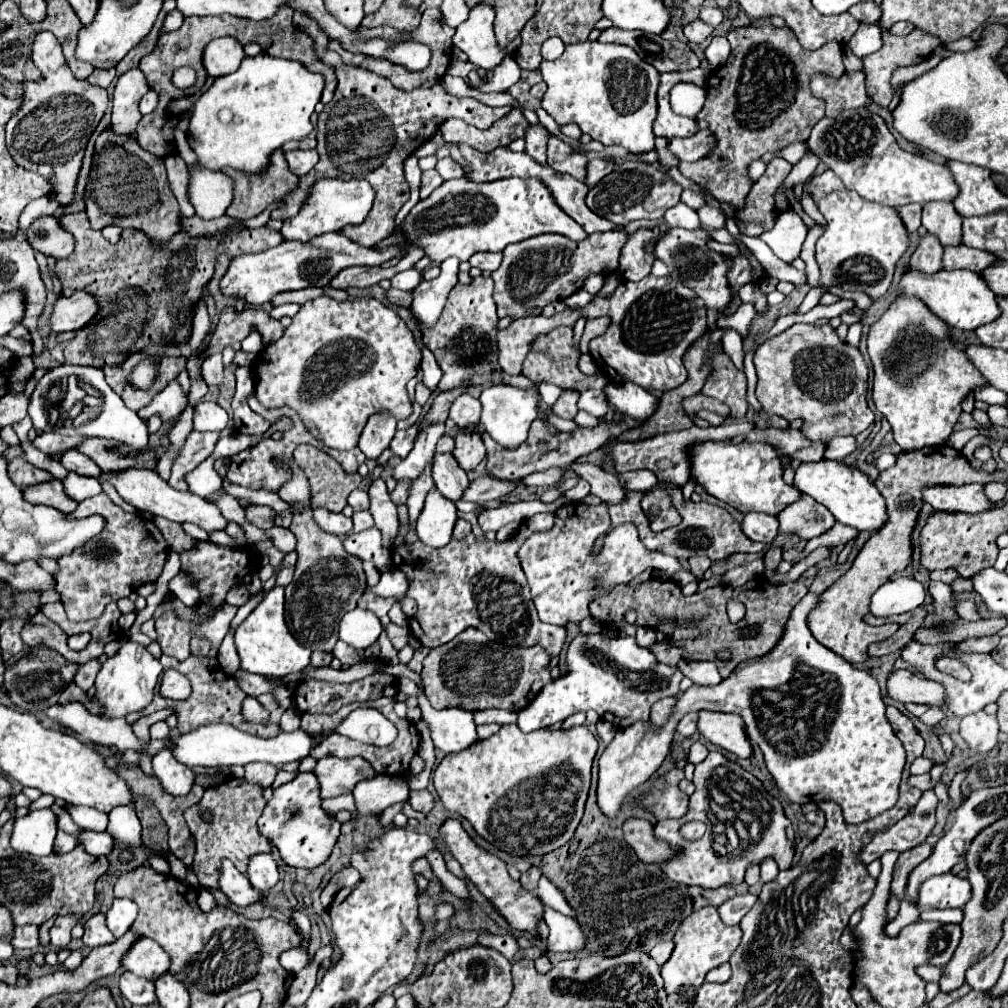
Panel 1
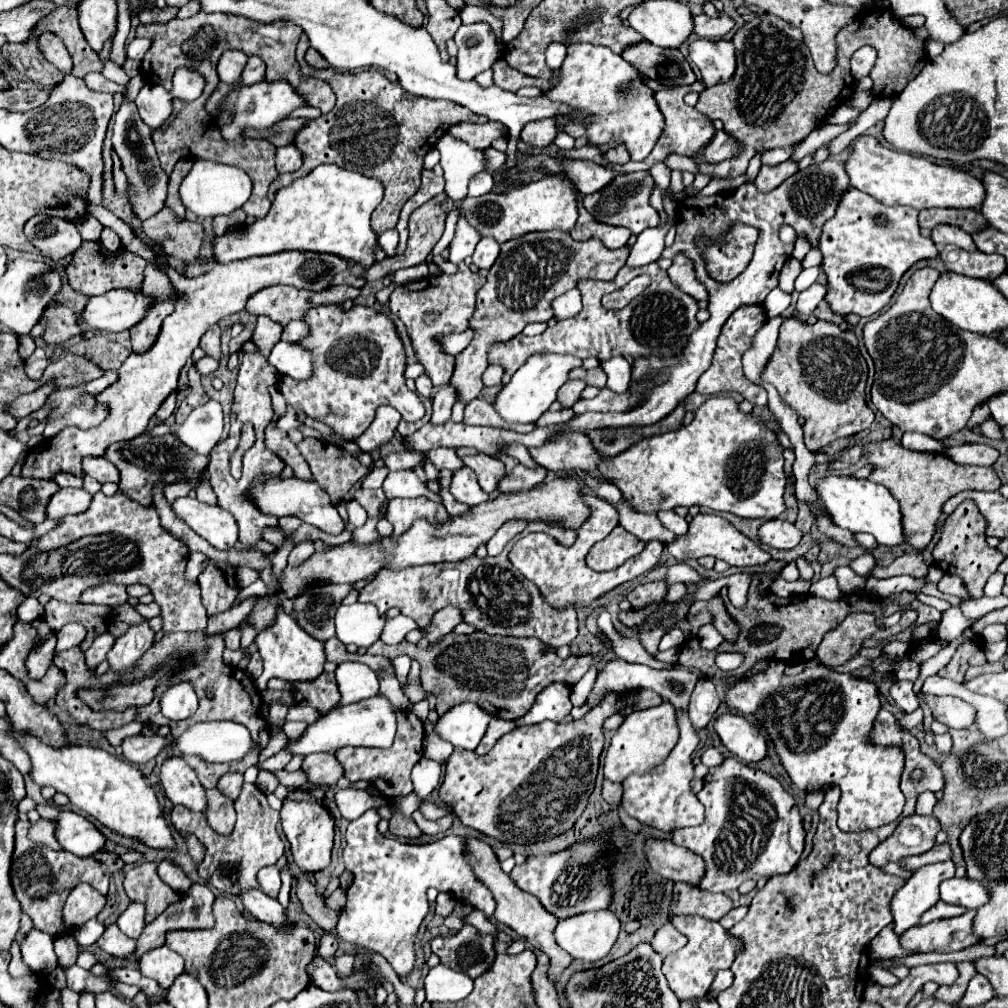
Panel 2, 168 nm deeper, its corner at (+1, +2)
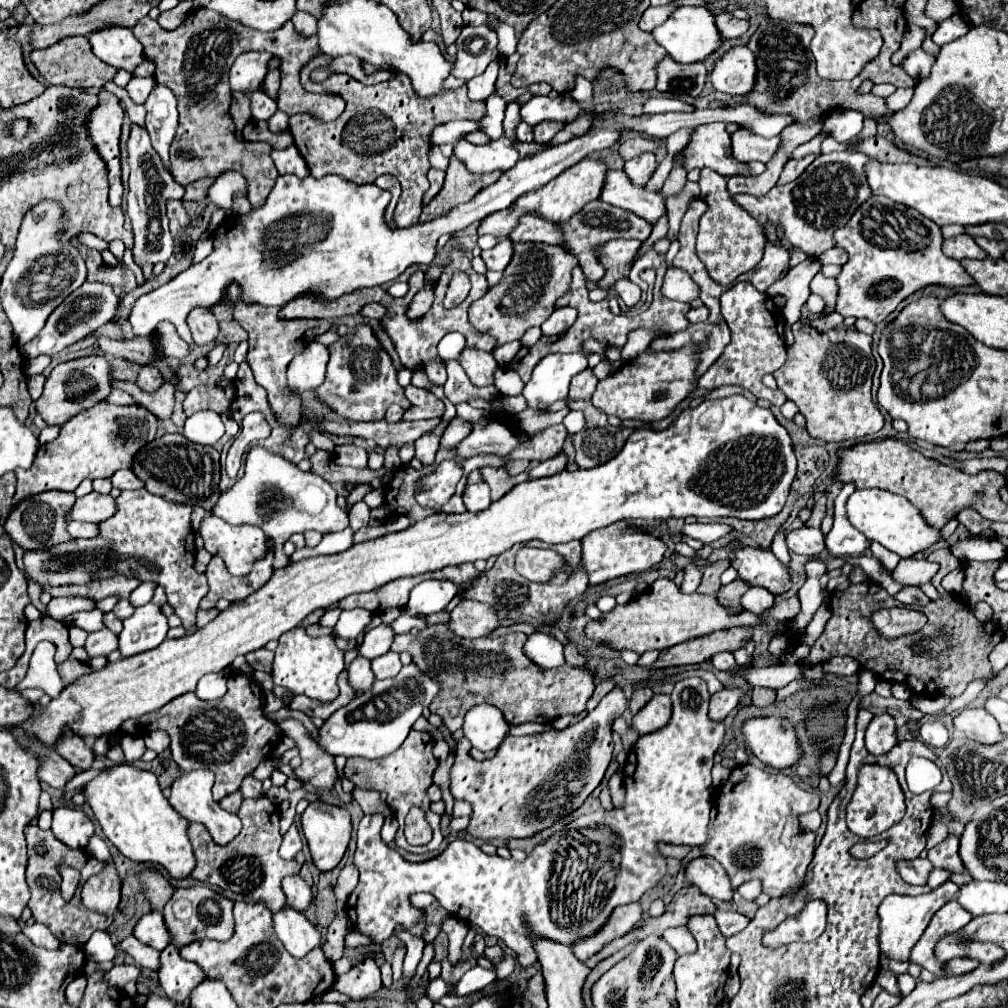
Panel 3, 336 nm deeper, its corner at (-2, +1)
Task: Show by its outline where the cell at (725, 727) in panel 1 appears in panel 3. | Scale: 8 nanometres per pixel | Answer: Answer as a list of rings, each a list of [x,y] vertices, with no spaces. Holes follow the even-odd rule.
[[[753,717],[743,723],[745,747],[773,769],[785,769],[799,759],[793,723],[777,717]]]

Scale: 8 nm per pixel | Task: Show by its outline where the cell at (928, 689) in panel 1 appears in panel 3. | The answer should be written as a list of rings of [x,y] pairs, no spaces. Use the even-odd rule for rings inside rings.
[[[977,707],[977,709],[963,709],[953,719],[953,727],[963,737],[967,737],[971,741],[977,741],[981,745],[997,743],[1003,737],[995,717],[991,717],[991,713],[987,713],[981,707]]]

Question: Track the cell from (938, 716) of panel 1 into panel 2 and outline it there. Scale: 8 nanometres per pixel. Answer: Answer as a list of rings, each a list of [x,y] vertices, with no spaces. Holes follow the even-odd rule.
[[[918,708],[918,710],[914,710],[912,714],[906,714],[904,718],[900,718],[898,720],[898,726],[902,728],[902,730],[912,730],[914,726],[918,726],[922,722],[922,708]]]

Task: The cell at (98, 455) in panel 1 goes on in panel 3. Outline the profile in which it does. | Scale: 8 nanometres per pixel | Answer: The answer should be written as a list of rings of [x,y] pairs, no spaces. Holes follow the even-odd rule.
[[[167,433],[151,441],[151,445],[143,447],[133,457],[131,469],[145,483],[145,489],[149,493],[163,497],[165,501],[191,503],[191,505],[201,505],[205,509],[211,509],[221,495],[219,491],[219,477],[221,477],[219,451],[215,447],[191,443],[181,433],[173,433],[173,435]]]

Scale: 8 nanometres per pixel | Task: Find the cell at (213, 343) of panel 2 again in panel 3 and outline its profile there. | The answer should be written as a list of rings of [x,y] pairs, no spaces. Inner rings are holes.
[[[201,307],[193,309],[187,317],[187,323],[197,345],[209,345],[219,335],[219,323],[209,309],[201,309]]]

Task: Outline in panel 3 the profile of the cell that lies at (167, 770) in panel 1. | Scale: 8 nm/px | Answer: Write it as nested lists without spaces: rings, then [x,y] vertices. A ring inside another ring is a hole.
[[[195,769],[195,771],[183,771],[171,785],[171,797],[169,803],[171,807],[185,817],[187,821],[195,821],[195,823],[203,823],[213,841],[219,845],[227,845],[231,839],[237,837],[237,833],[241,831],[241,819],[237,815],[227,813],[225,809],[219,807],[219,803],[213,799],[211,795],[211,787],[213,787],[213,773],[209,769]]]

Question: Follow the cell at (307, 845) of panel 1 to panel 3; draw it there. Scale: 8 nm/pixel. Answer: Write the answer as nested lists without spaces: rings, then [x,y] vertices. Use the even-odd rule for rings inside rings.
[[[315,801],[301,813],[301,829],[315,867],[331,871],[341,861],[351,839],[349,813],[343,807]]]

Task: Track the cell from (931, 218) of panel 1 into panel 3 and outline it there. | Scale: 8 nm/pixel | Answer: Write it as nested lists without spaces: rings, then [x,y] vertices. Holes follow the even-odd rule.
[[[957,235],[951,239],[943,241],[943,253],[947,257],[955,257],[955,259],[985,259],[987,253],[975,243],[975,239],[971,235]]]

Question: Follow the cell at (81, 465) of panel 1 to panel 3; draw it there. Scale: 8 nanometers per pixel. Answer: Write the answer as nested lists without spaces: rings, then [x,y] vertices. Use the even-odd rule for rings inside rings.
[[[119,469],[119,473],[113,473],[109,479],[113,487],[117,489],[141,489],[143,487],[143,481],[137,479],[131,469]]]

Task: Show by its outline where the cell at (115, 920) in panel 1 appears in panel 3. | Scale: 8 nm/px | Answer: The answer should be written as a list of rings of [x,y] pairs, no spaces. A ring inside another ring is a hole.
[[[151,911],[147,915],[143,915],[135,929],[133,929],[133,935],[145,943],[145,945],[151,945],[153,949],[161,951],[169,945],[169,931],[165,927],[165,921],[163,921],[163,915],[157,913],[157,911]]]

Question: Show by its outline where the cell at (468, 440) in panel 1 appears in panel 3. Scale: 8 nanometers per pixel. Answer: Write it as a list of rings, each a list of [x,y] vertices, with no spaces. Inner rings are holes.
[[[483,467],[481,469],[481,477],[483,481],[491,487],[491,499],[497,501],[501,499],[509,489],[513,489],[517,483],[527,481],[527,473],[519,473],[519,475],[507,475],[507,471],[503,467]]]

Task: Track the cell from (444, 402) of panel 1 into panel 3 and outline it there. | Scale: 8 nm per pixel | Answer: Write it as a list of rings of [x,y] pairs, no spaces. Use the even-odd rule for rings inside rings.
[[[533,241],[513,243],[513,257],[507,271],[503,271],[503,279],[491,287],[483,299],[477,299],[469,307],[471,325],[477,331],[495,337],[497,347],[521,339],[529,327],[539,327],[551,315],[559,295],[569,289],[571,271],[577,265],[575,255],[567,253],[561,245]]]

